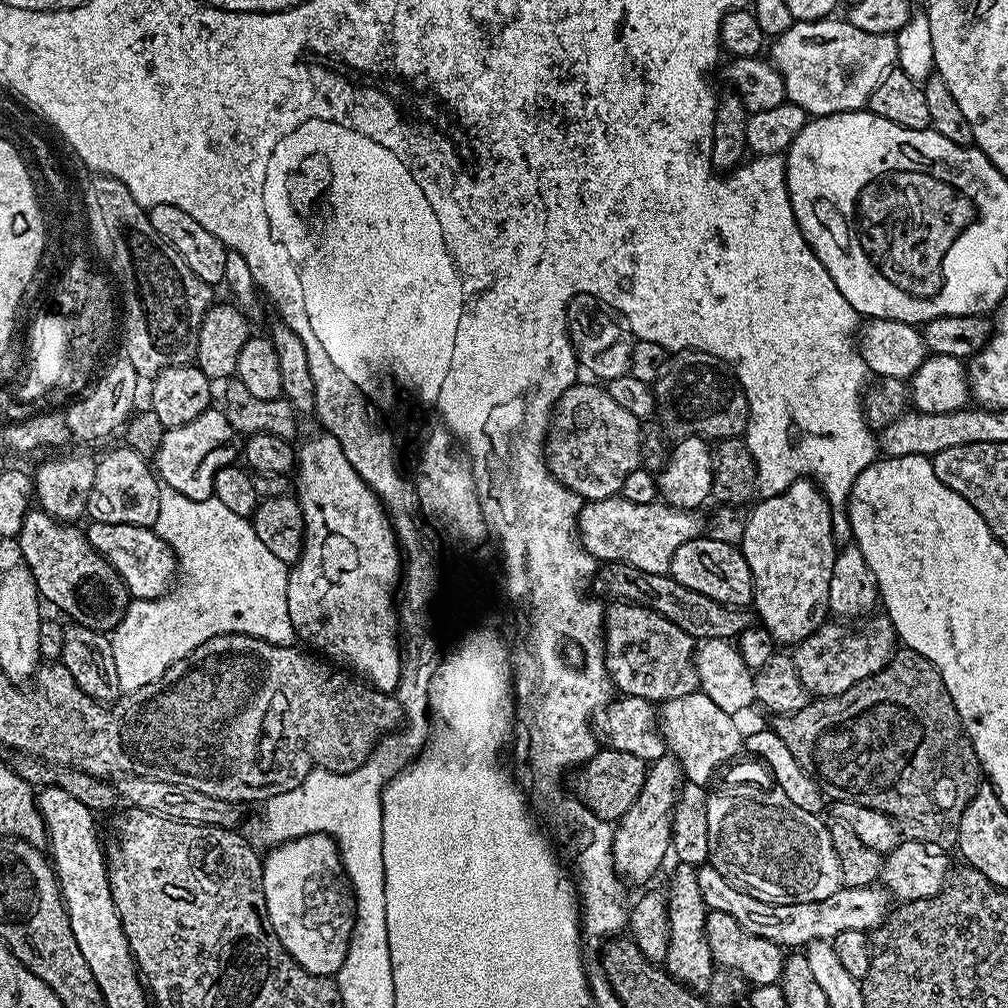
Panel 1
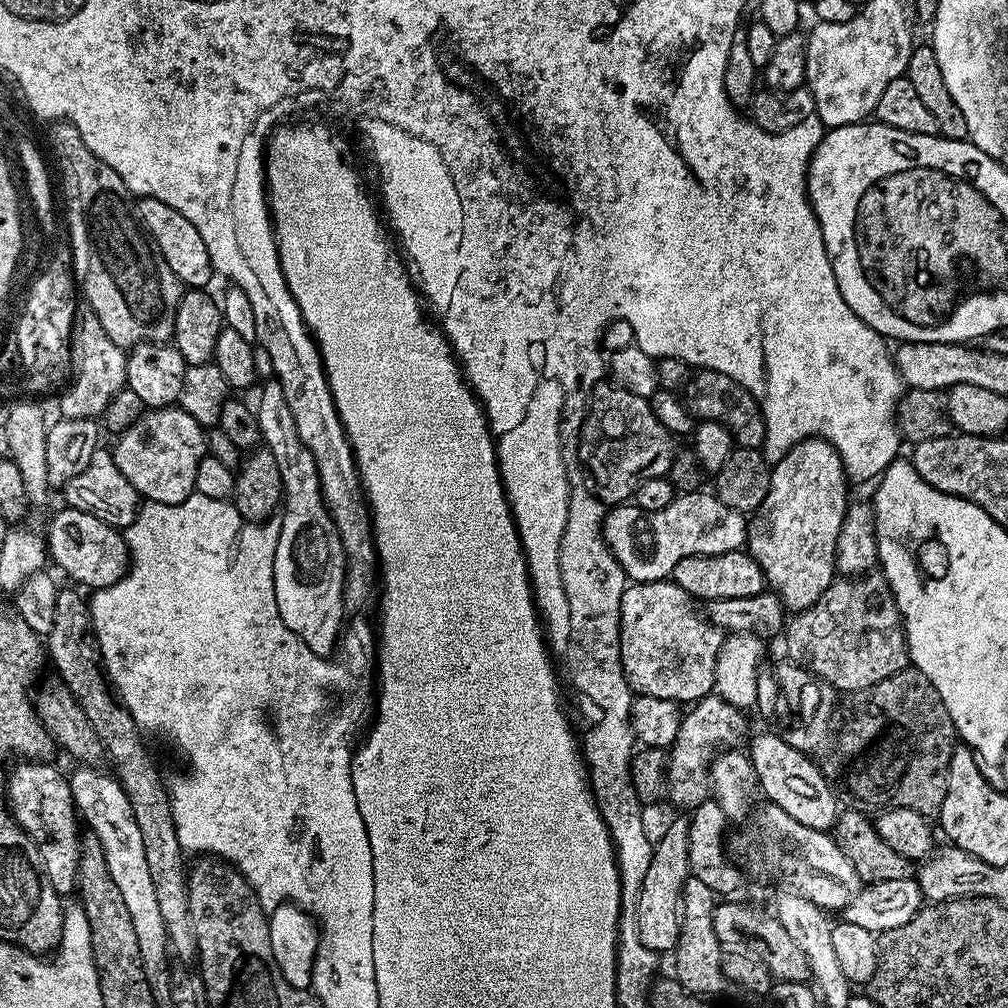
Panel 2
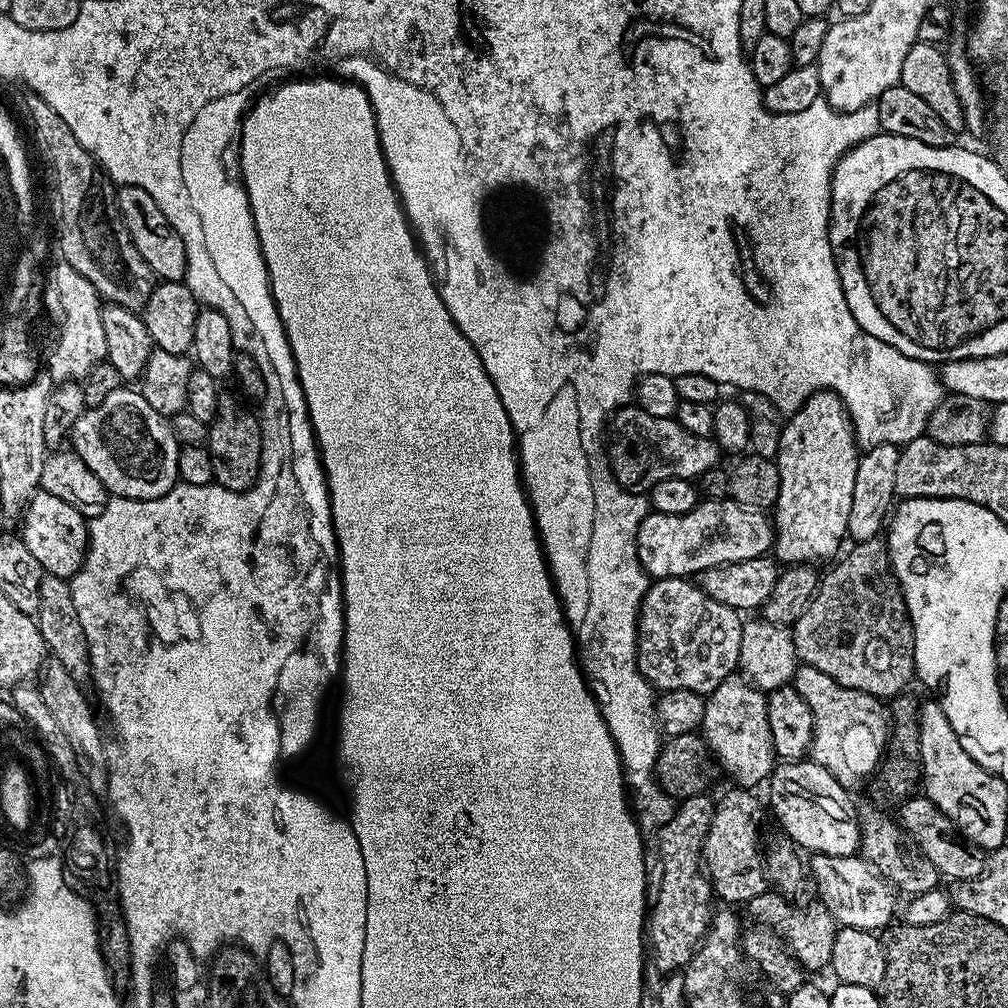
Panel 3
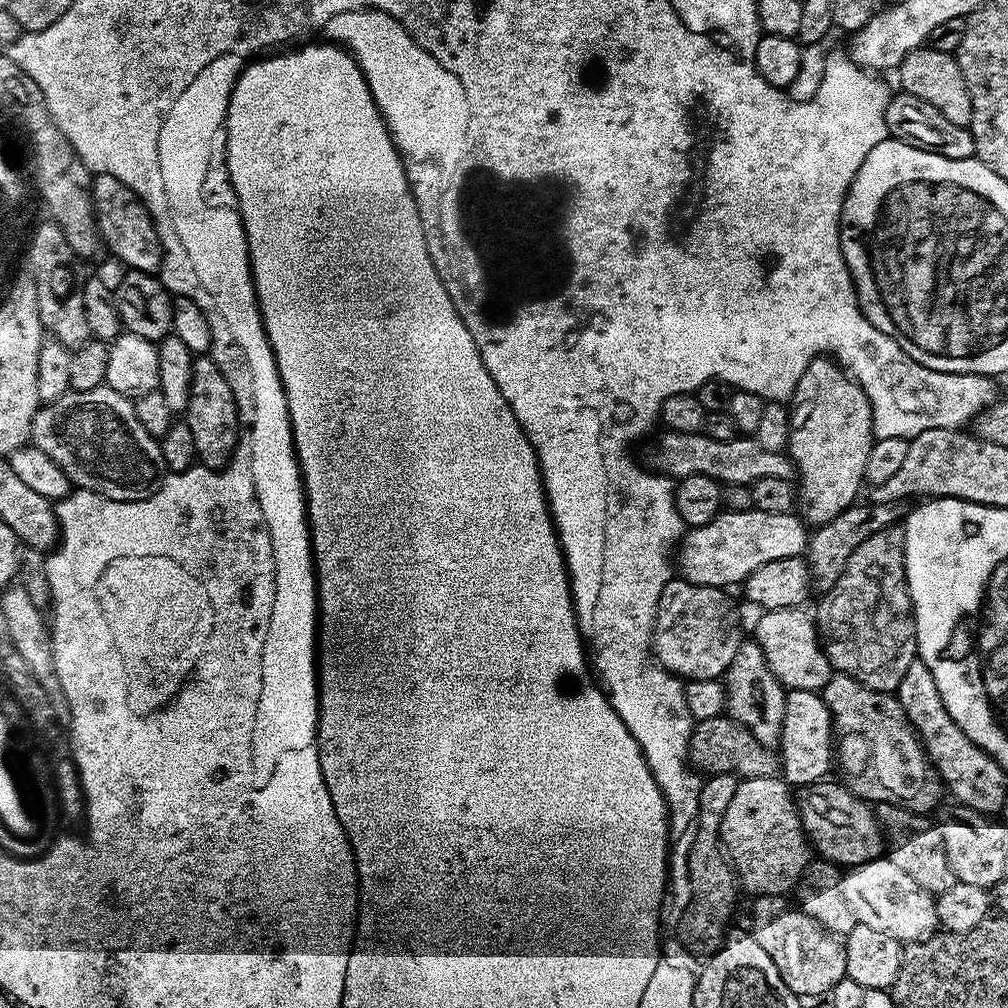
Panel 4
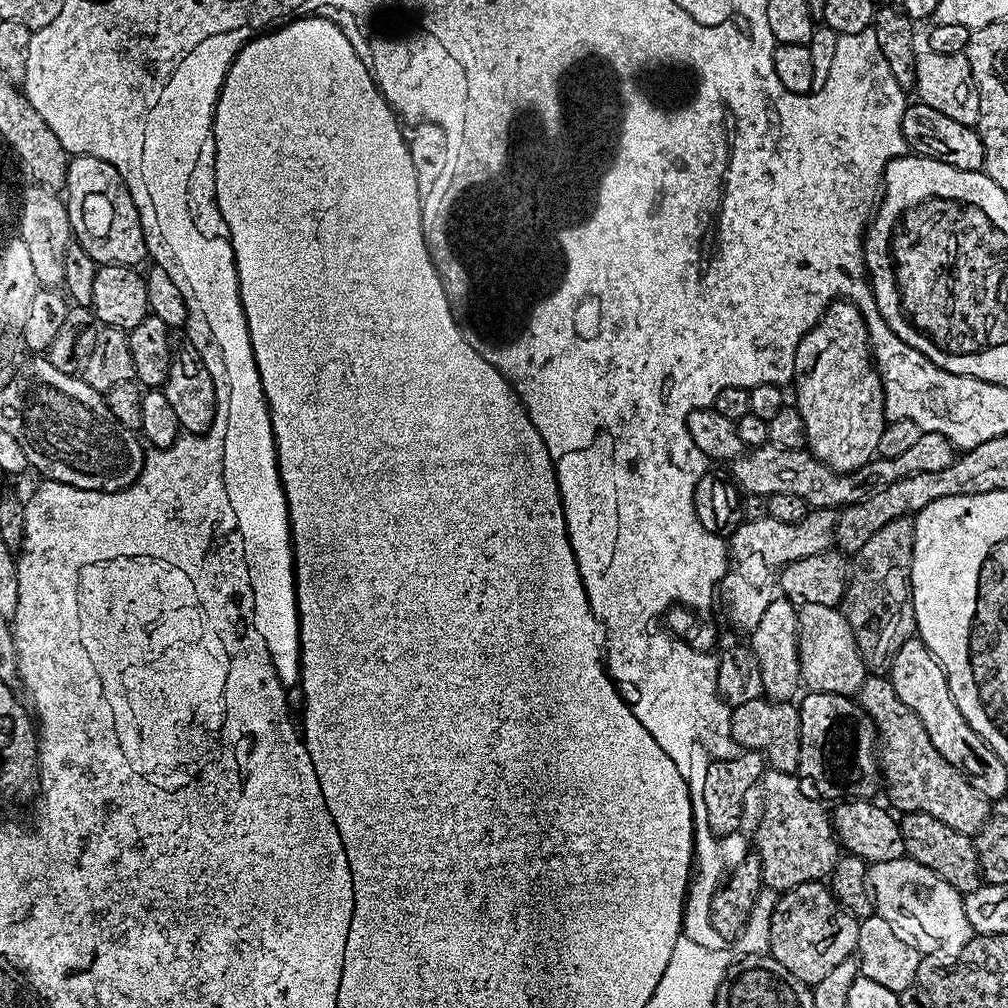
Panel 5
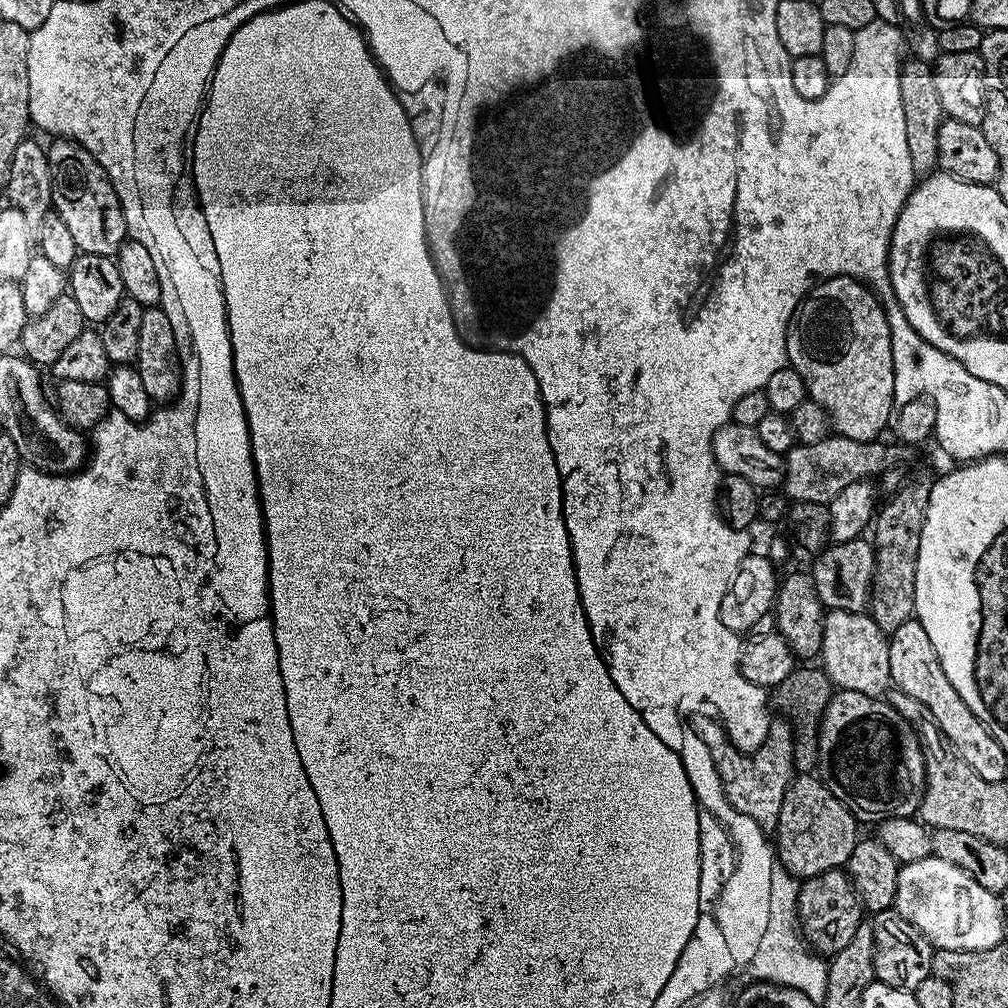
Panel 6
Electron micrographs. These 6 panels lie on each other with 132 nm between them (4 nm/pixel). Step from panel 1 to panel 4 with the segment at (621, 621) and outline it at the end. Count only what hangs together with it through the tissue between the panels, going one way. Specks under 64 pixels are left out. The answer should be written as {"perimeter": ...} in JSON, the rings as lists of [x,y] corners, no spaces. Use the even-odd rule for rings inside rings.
{"perimeter":[[[683,578],[669,580],[660,595],[654,621],[654,660],[661,668],[688,682],[720,680],[727,673],[742,643],[740,628],[736,625],[736,608],[728,594],[725,589],[691,584]]]}

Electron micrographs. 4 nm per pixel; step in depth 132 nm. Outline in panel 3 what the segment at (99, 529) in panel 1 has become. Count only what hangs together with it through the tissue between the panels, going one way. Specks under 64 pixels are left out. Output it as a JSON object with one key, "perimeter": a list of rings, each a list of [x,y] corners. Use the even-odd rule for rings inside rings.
{"perimeter":[[[37,490],[22,513],[20,526],[18,529],[20,539],[24,541],[26,550],[30,550],[34,558],[38,558],[45,573],[71,581],[72,575],[80,567],[81,569],[85,567],[84,556],[89,555],[88,520],[78,510],[74,510],[70,502],[62,502],[62,498],[54,498],[54,494]]]}

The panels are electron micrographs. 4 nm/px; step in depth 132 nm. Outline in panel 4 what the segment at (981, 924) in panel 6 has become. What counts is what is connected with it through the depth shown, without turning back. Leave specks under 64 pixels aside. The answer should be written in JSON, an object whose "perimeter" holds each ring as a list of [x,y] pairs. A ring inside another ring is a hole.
{"perimeter":[[[890,858],[871,860],[865,864],[849,867],[846,872],[846,895],[853,909],[861,913],[872,912],[870,923],[874,930],[890,934],[901,942],[928,940],[936,935],[936,901],[933,893],[928,892],[914,878],[898,870]]]}

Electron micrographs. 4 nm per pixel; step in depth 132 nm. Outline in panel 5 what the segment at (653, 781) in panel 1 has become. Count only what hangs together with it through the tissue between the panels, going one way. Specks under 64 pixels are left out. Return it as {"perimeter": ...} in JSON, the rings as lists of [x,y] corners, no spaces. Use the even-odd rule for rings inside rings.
{"perimeter":[[[775,598],[766,607],[766,612],[759,619],[757,628],[750,632],[752,638],[750,650],[758,662],[758,670],[762,670],[763,695],[769,700],[788,702],[801,691],[799,627],[797,605],[791,600]]]}

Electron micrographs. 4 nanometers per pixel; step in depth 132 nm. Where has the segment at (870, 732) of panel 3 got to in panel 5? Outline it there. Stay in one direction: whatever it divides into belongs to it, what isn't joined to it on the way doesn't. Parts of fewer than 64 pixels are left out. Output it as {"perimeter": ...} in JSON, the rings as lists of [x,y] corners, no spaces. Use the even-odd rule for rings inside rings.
{"perimeter":[[[884,674],[865,675],[858,703],[876,723],[883,759],[896,764],[896,772],[885,771],[882,776],[886,788],[888,784],[887,803],[900,814],[921,812],[930,818],[938,818],[938,822],[946,822],[950,830],[958,830],[967,836],[975,837],[977,832],[981,832],[990,818],[989,800],[978,794],[964,774],[934,750],[934,742],[930,742],[930,734],[926,734],[920,719],[912,713],[910,706],[906,706],[906,702],[902,702],[902,698],[898,698],[898,694],[894,694],[891,679]]]}

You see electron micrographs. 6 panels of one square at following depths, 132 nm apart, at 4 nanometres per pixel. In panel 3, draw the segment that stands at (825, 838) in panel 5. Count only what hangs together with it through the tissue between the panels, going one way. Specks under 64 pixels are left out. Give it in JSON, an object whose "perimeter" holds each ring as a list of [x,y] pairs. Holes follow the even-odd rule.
{"perimeter":[[[739,786],[729,789],[720,801],[715,801],[709,832],[701,848],[702,867],[713,893],[721,896],[725,905],[744,906],[758,898],[758,894],[769,891],[770,881],[764,867],[762,844],[760,848],[760,804],[749,789]]]}

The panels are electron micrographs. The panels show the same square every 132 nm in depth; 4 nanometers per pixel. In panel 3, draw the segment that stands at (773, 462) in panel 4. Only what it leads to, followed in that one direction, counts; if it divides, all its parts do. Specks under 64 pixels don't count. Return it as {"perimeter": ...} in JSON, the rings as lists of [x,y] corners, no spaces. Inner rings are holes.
{"perimeter":[[[638,406],[617,408],[606,425],[606,432],[609,437],[616,436],[616,448],[606,452],[611,479],[632,492],[647,493],[662,478],[695,481],[696,476],[710,471],[722,459],[715,440],[698,438],[698,434],[690,434],[675,418],[654,418],[654,414],[646,414]]]}

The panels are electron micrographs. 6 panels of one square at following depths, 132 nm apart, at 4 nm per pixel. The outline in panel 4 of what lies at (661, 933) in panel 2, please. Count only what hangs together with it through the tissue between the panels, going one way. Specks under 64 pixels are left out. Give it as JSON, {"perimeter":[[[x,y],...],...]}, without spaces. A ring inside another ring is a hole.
{"perimeter":[[[701,795],[696,812],[698,816],[694,821],[694,831],[687,855],[682,854],[680,845],[671,845],[669,851],[669,879],[678,878],[681,872],[686,872],[688,900],[686,904],[678,904],[670,900],[664,916],[665,918],[667,916],[666,928],[672,949],[678,950],[684,947],[688,950],[696,949],[711,954],[720,947],[726,932],[724,929],[726,920],[722,916],[731,914],[740,890],[735,872],[732,871],[719,844],[722,828],[704,828],[704,798]],[[704,836],[712,836],[712,840],[704,840]]]}

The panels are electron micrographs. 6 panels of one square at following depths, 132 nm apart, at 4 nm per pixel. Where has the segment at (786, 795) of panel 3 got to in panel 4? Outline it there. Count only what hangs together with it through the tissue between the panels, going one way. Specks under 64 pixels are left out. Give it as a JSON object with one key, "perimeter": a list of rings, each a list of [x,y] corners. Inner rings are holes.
{"perimeter":[[[809,787],[800,796],[800,820],[813,849],[837,866],[855,866],[881,859],[876,820],[864,808],[856,808],[851,791],[840,788]],[[821,790],[821,792],[819,792]],[[844,791],[844,792],[843,792]],[[853,800],[853,801],[852,801]],[[856,803],[856,804],[855,804]]]}

